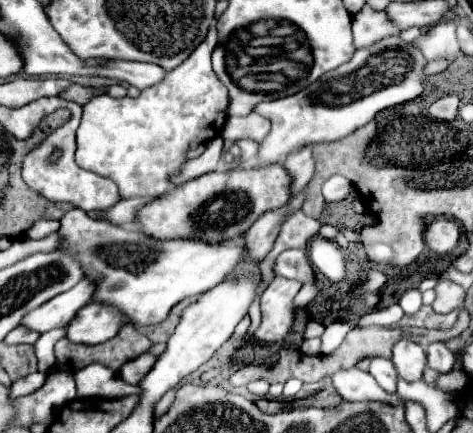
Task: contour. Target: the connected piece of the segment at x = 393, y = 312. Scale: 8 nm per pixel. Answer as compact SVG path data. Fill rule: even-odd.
M390 305L382 311L372 311L368 315L364 315L356 327L368 327L368 325L384 325L384 327L390 327L394 323L398 323L402 319L404 311L400 305Z

